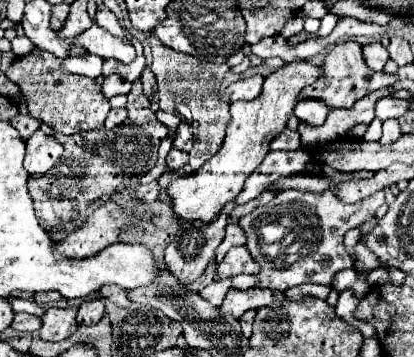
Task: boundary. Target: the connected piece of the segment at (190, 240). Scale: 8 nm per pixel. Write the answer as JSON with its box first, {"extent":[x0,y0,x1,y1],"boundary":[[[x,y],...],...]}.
{"extent":[164,203,236,285],"boundary":[[[226,203],[224,209],[220,211],[220,215],[206,223],[206,221],[186,221],[180,225],[176,237],[168,243],[166,251],[164,251],[164,259],[168,259],[168,271],[182,283],[182,285],[190,285],[192,281],[196,281],[206,265],[214,259],[216,255],[216,247],[220,245],[222,237],[224,237],[224,227],[228,225],[228,217],[230,217],[230,211],[236,207],[236,203]]]}

